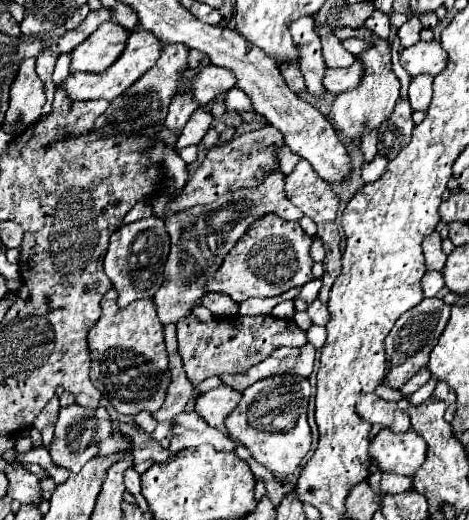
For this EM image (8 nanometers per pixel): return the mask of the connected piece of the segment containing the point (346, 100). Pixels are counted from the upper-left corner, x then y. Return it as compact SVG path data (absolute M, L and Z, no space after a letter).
M376 34L364 38L364 42L370 44L370 48L364 50L362 54L358 54L358 60L362 62L362 68L364 68L362 82L358 84L358 88L338 94L334 104L332 104L332 112L330 112L330 120L340 130L340 134L352 136L356 146L360 146L360 136L362 136L364 126L378 128L382 118L386 118L386 114L390 114L390 110L394 108L398 94L400 94L400 80L396 78L396 74L392 70L390 42L382 40Z

